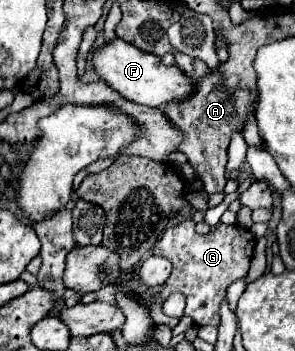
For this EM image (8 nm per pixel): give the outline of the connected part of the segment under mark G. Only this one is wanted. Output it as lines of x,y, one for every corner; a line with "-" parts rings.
185,221
185,223
179,223
175,227
167,229
163,233
163,237
157,241
153,255
167,257
173,263
173,271
171,271
167,283
163,285
163,289
151,297
149,309
151,309
153,321
175,327
177,319
167,317
161,311
161,305
171,293
179,291
187,297
185,315
189,315
199,327
203,327
203,325
217,327
219,325
219,307
221,307
221,301
225,299
225,291
233,281
243,279
247,275
255,243
257,243
255,235
241,225
217,225
215,231
207,233
207,235
195,233
193,221

